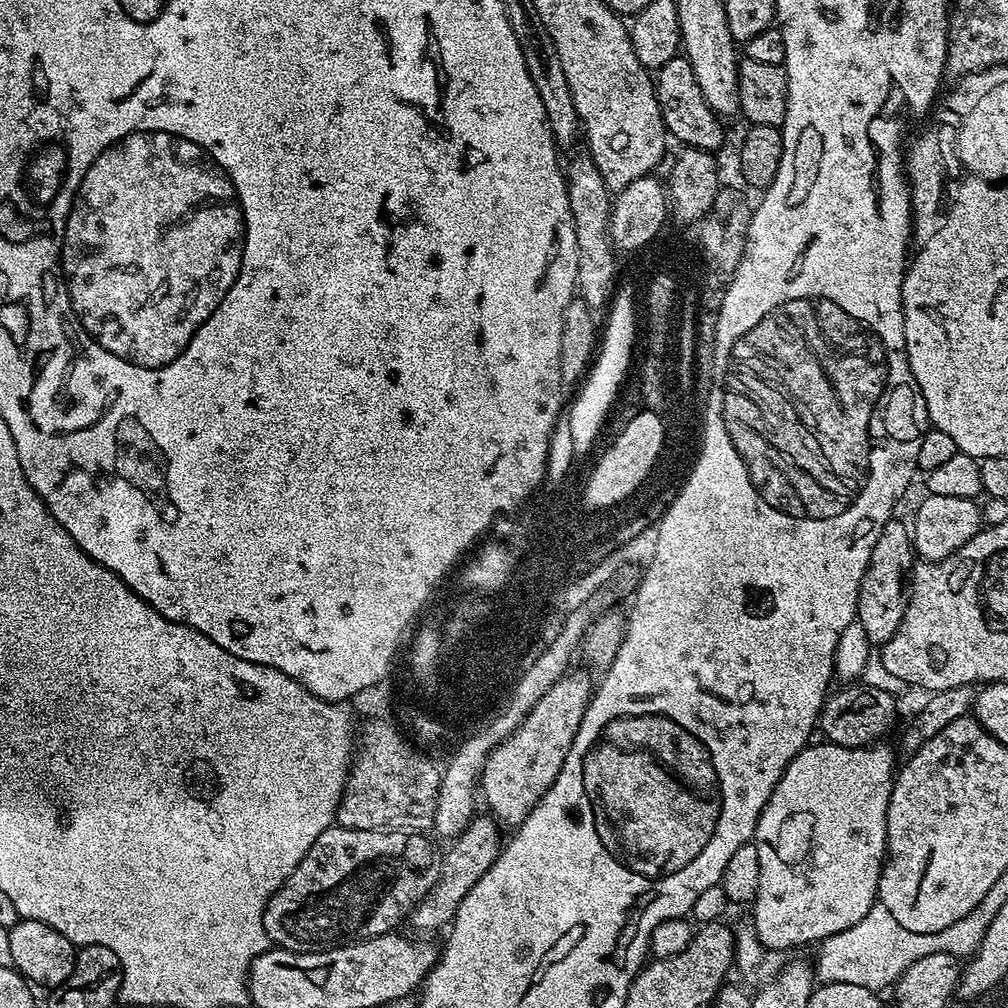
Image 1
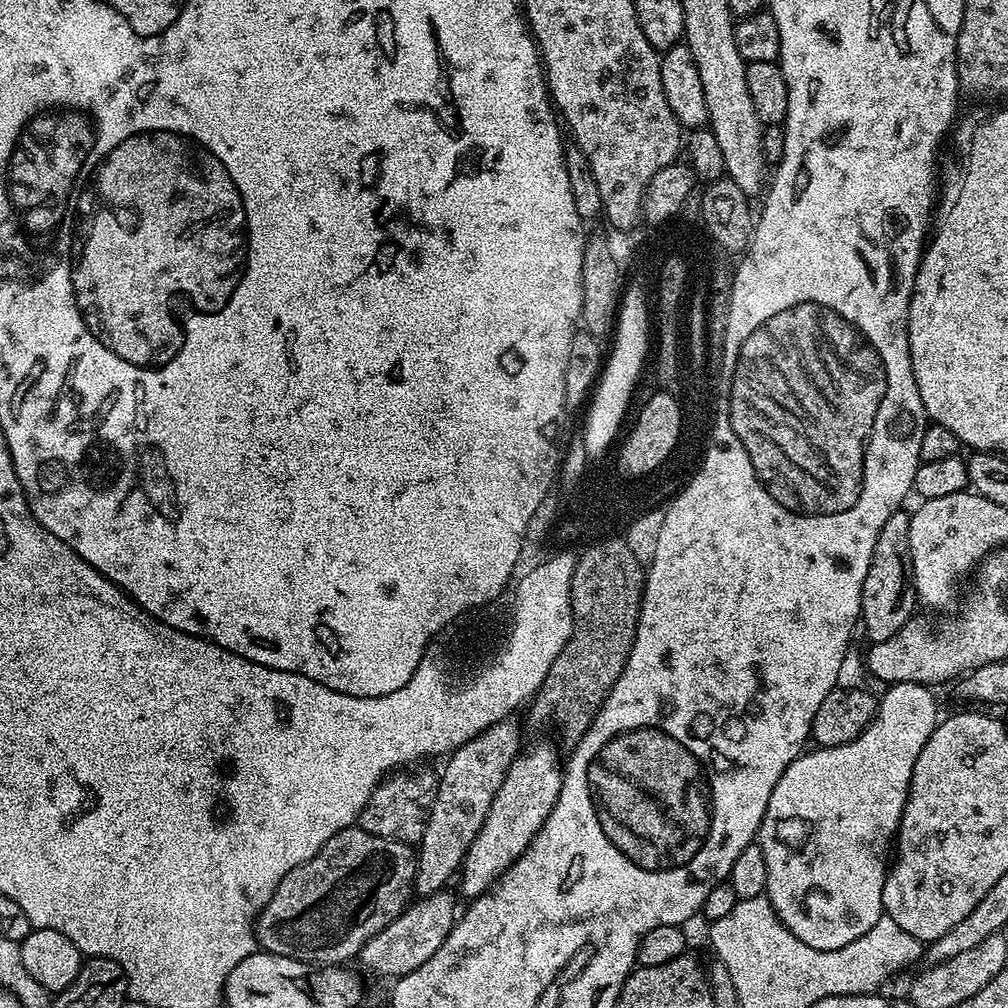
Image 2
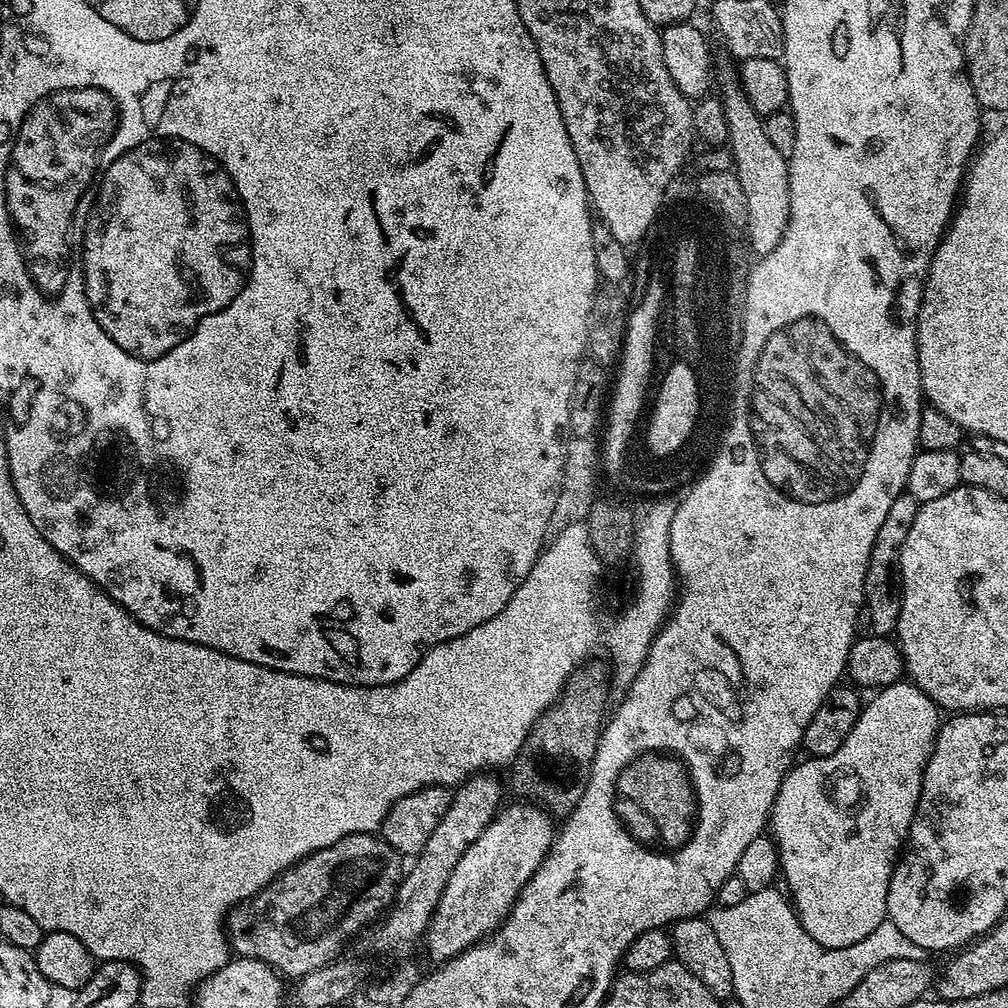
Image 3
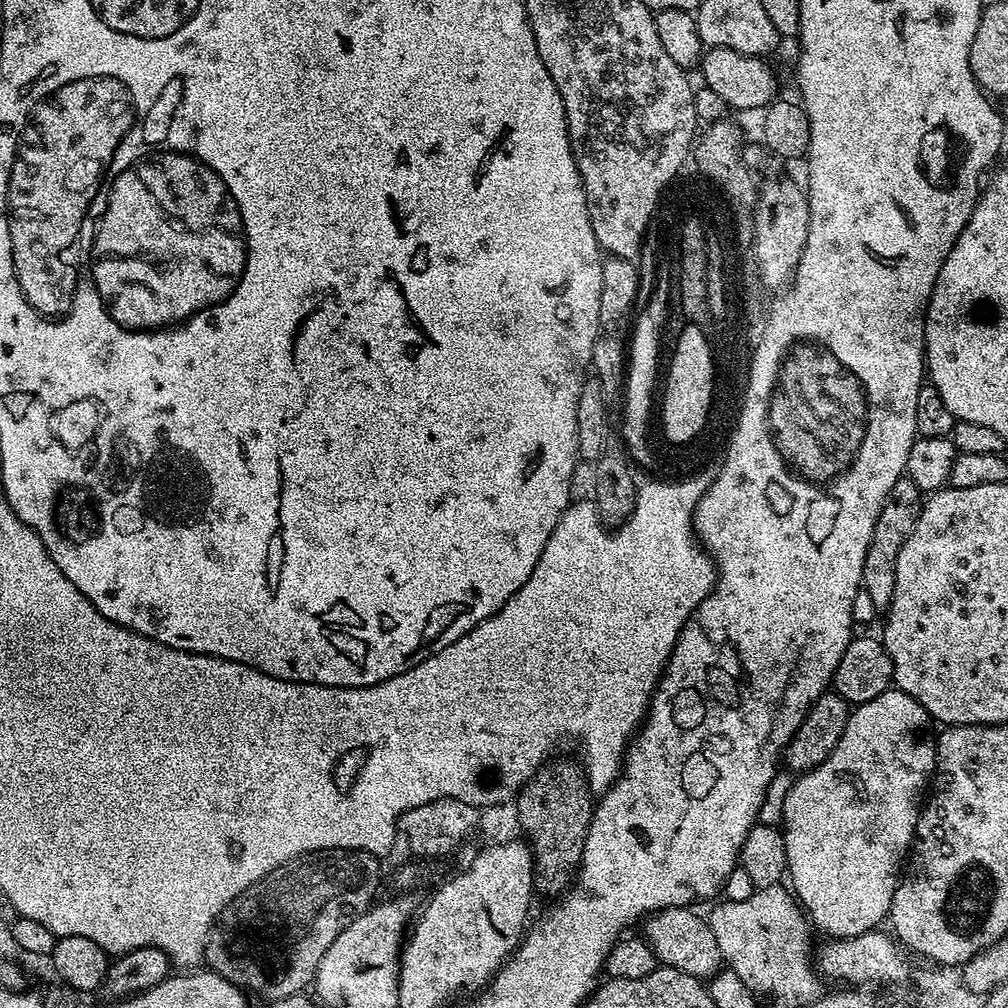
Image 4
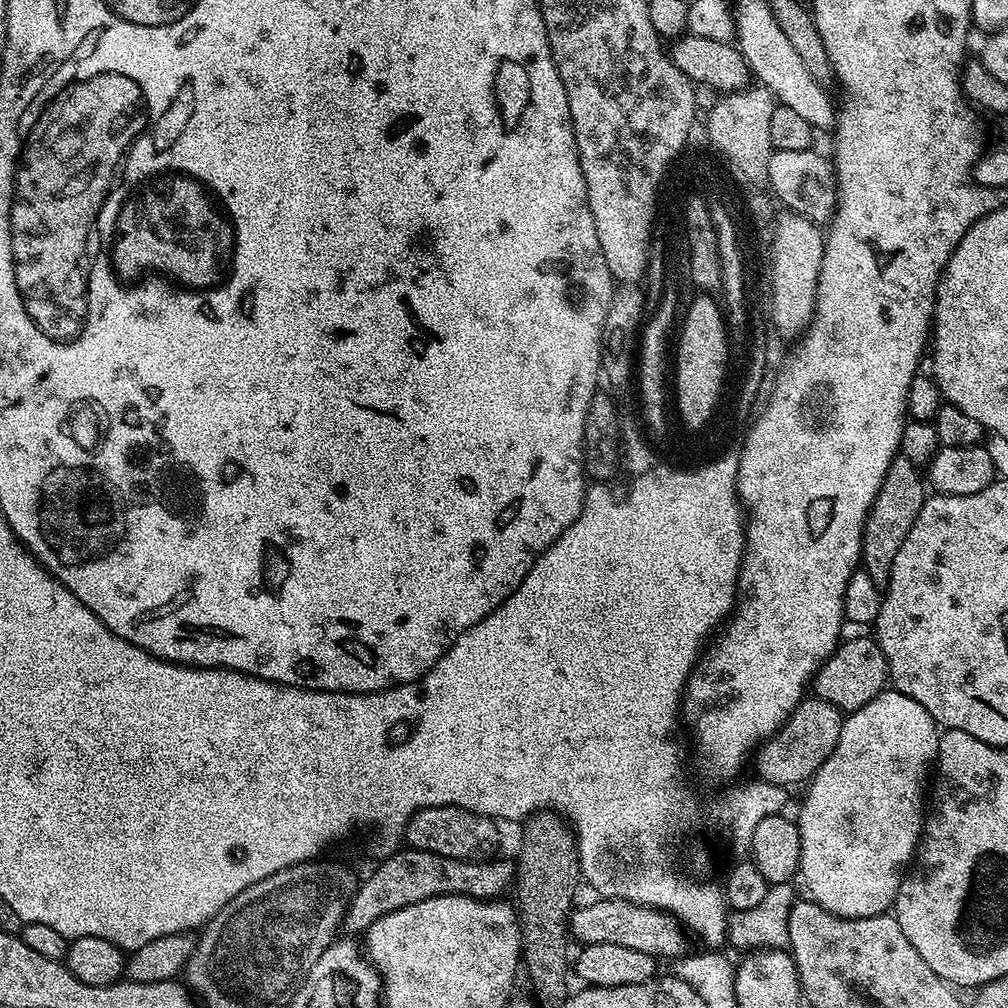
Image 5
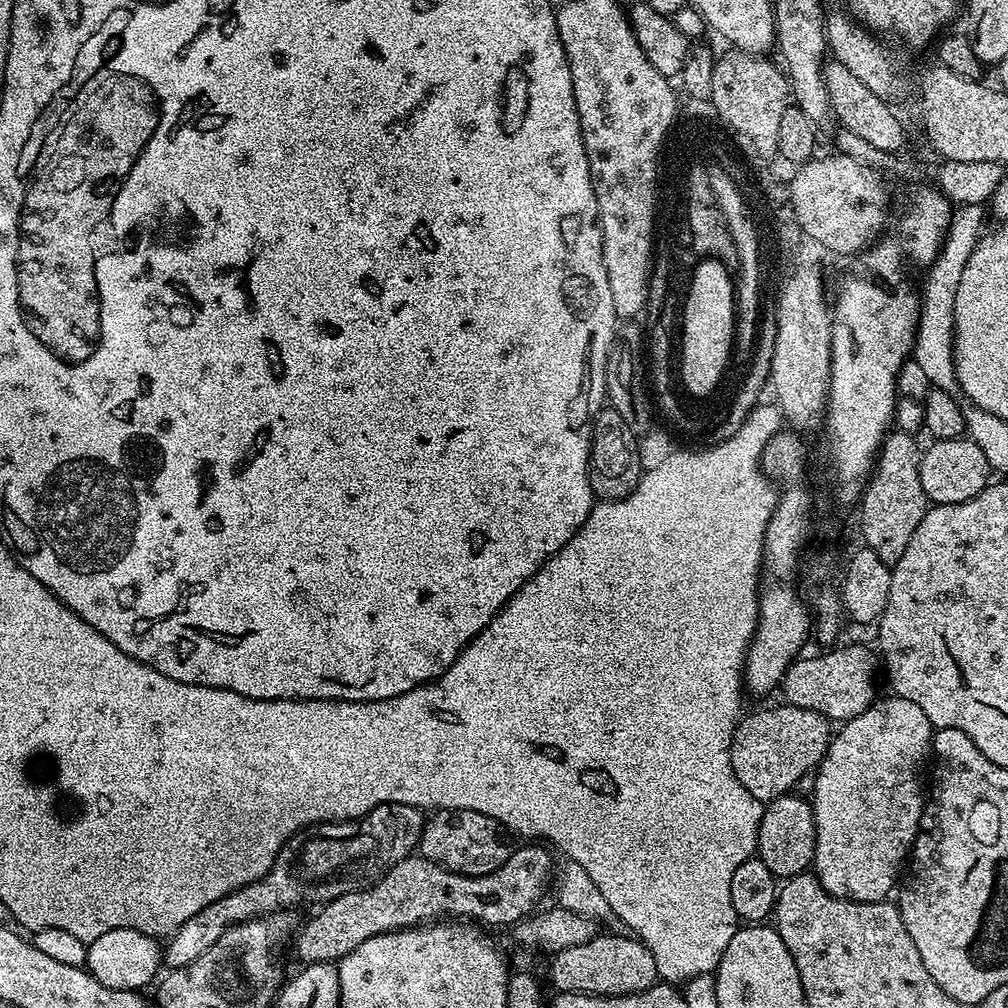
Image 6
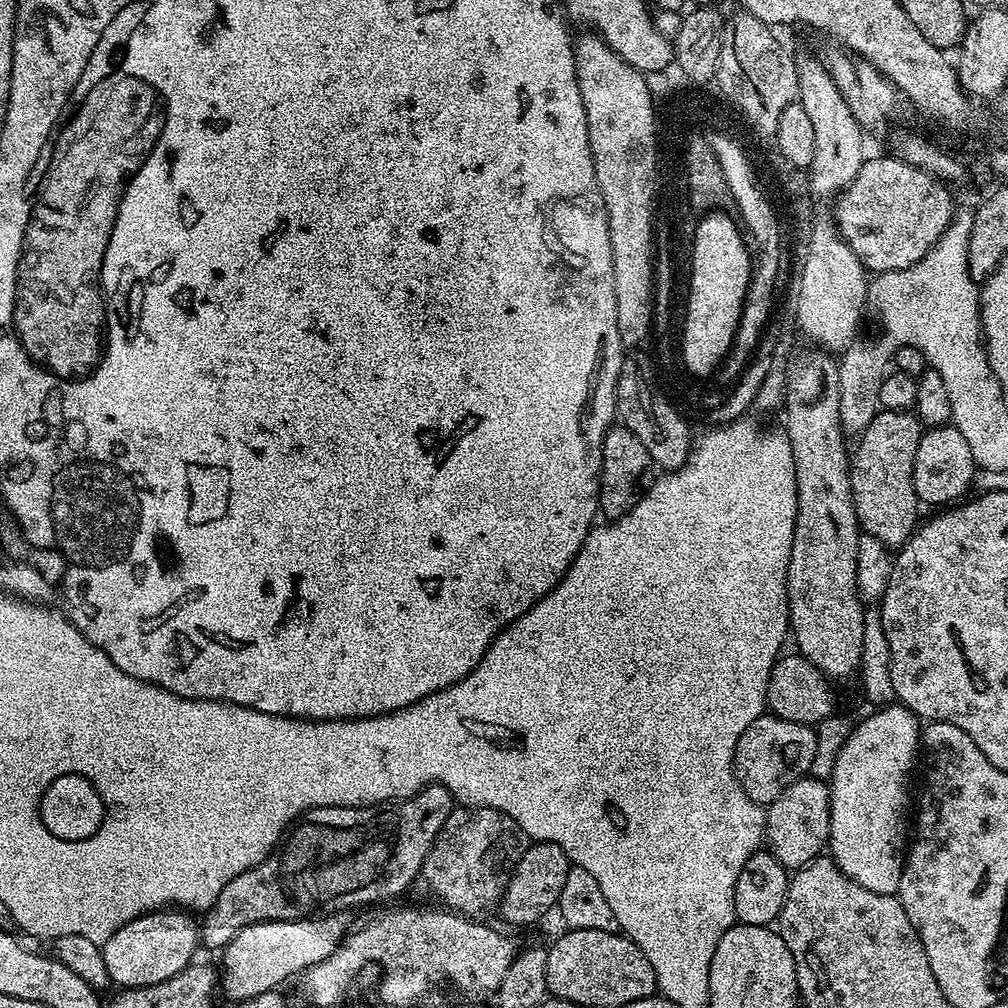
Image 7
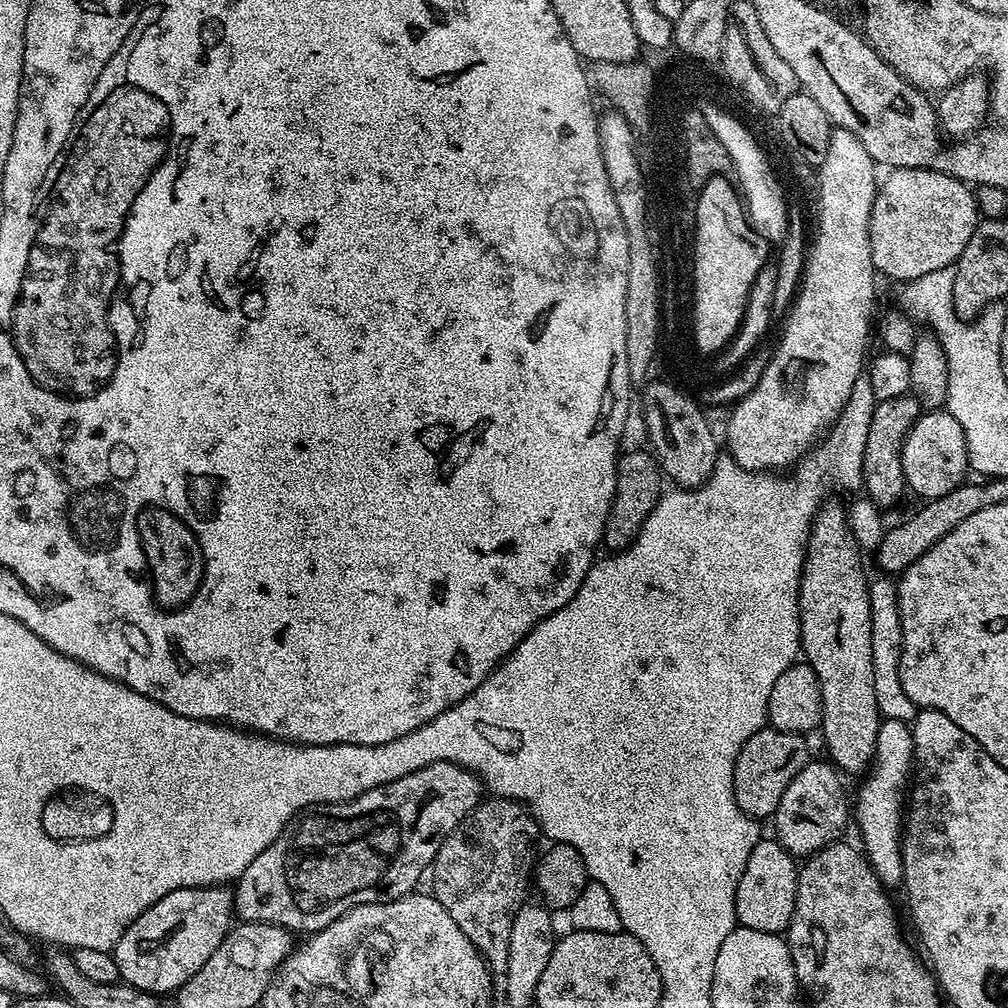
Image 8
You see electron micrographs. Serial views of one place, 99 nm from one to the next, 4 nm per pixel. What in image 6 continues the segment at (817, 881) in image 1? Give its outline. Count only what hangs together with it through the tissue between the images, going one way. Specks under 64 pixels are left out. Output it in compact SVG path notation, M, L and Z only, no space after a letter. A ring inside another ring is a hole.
M888 694L888 697L877 699L872 707L858 714L854 718L843 721L839 725L838 731L832 737L832 743L828 745L828 752L818 765L818 771L815 773L816 781L812 784L812 796L810 803L812 805L812 817L816 823L816 858L814 861L814 875L820 881L828 895L837 896L843 900L857 900L858 902L878 902L889 899L888 891L892 887L895 889L896 875L900 872L900 867L905 867L906 861L910 856L910 849L916 840L916 832L920 829L920 816L924 813L926 803L925 793L920 793L920 767L924 764L924 755L929 755L932 746L932 737L934 729L930 718L922 714L922 706L914 706L914 702L906 702L906 698L895 694Z

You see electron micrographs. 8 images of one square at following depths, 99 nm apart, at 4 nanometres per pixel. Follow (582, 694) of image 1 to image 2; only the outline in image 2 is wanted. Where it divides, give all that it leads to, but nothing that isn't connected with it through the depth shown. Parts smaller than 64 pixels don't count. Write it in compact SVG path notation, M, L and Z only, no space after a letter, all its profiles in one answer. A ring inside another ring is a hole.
M536 744L529 752L528 749L521 751L516 757L494 798L478 838L474 838L468 856L464 859L459 880L460 888L468 898L491 892L512 865L524 855L559 802L563 781L562 756L560 760L559 754L550 745Z

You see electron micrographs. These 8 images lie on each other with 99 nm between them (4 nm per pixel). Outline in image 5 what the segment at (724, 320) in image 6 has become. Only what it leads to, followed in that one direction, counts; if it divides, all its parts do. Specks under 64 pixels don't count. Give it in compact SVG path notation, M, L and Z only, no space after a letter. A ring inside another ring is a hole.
M696 300L696 308L692 308L691 314L688 316L688 328L684 328L686 338L680 343L680 403L674 408L675 414L683 414L684 420L688 420L688 424L704 424L704 416L712 413L712 400L717 400L718 390L720 389L720 364L724 364L724 332L720 332L720 315L717 314L716 308L712 308L716 300Z

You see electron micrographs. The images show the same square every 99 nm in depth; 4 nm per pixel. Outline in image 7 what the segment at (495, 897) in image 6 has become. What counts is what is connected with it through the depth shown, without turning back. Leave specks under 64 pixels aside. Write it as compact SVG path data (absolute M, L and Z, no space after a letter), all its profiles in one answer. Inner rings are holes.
M532 842L522 854L518 866L512 871L504 896L500 899L498 913L508 924L536 924L548 911L555 909L562 894L562 886L570 861L566 850L554 842ZM344 914L313 916L307 920L267 920L246 926L222 949L224 965L218 968L218 988L229 1002L249 1000L258 994L277 991L291 976L299 977L318 966L348 935L349 917Z

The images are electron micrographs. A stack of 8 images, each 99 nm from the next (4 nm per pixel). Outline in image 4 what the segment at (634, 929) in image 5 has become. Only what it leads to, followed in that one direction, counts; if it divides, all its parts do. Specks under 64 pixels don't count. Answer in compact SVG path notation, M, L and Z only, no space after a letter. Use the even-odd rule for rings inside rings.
M689 907L662 908L659 912L653 912L643 921L642 936L656 951L656 959L661 965L671 965L672 956L676 956L674 967L678 971L686 972L701 980L708 980L715 976L723 965L721 950L707 919L694 912L696 911Z

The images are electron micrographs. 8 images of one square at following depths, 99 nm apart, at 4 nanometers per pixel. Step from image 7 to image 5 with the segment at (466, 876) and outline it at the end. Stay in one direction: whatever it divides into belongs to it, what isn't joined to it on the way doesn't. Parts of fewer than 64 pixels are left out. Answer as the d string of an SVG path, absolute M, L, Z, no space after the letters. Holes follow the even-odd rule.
M434 806L419 808L408 820L402 833L408 848L416 848L420 852L442 854L446 858L459 860L491 860L497 855L496 843L500 840L497 821L491 816L483 816L458 806Z

